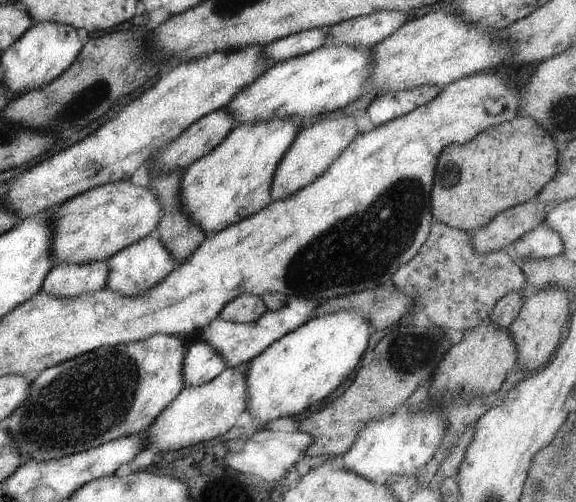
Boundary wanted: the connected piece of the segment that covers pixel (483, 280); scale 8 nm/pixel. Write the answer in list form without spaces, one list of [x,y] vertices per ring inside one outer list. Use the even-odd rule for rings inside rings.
[[[431,222],[428,235],[420,249],[410,261],[401,265],[390,279],[394,287],[398,288],[401,293],[412,297],[412,313],[416,311],[424,313],[432,323],[442,325],[442,327],[452,327],[452,329],[462,329],[464,327],[464,329],[469,330],[474,326],[478,326],[482,319],[489,315],[496,301],[508,292],[516,292],[524,299],[535,292],[536,288],[526,281],[518,263],[508,254],[503,250],[478,254],[473,251],[470,245],[470,236],[471,233],[451,228],[442,222]]]

